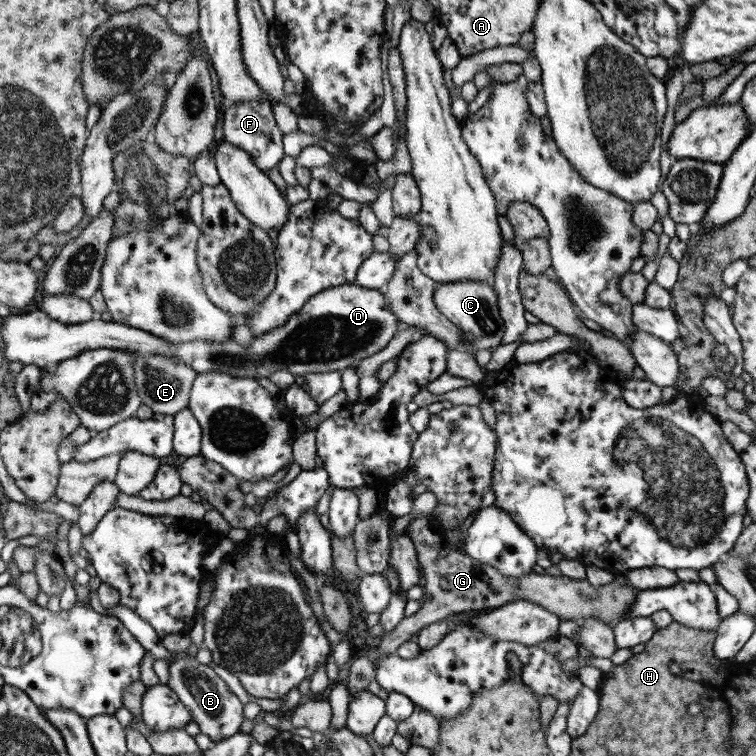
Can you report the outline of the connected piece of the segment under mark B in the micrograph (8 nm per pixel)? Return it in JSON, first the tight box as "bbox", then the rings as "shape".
{"bbox":[167,656,245,743],"shape":[[[186,656],[170,663],[168,670],[170,678],[167,686],[177,694],[182,704],[190,708],[192,721],[198,724],[202,734],[206,734],[216,743],[240,732],[240,726],[245,720],[244,704],[230,691],[226,682],[220,679],[212,667],[198,662],[196,658]]]}

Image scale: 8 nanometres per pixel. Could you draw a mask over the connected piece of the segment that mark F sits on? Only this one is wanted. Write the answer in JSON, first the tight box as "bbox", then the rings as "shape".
{"bbox":[223,98,286,171],"shape":[[[265,98],[250,100],[250,102],[236,102],[226,109],[224,113],[223,140],[234,144],[244,152],[250,154],[250,158],[263,171],[269,171],[274,166],[280,165],[280,161],[286,156],[283,143],[283,132],[280,130],[272,112],[272,102]]]}

